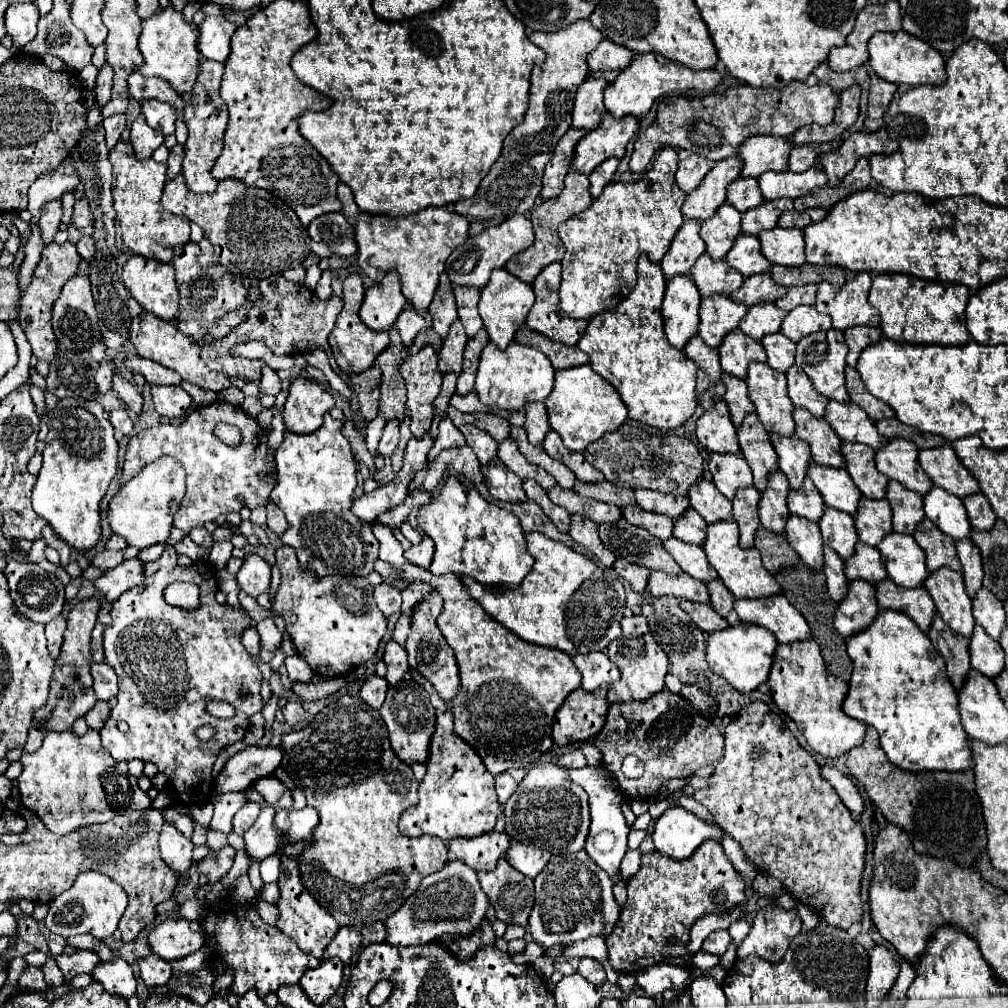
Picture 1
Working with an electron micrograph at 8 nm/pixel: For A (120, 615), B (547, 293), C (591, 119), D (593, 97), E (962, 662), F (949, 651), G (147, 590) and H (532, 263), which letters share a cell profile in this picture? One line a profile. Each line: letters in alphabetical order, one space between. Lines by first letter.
A G
B
C D
E F
H

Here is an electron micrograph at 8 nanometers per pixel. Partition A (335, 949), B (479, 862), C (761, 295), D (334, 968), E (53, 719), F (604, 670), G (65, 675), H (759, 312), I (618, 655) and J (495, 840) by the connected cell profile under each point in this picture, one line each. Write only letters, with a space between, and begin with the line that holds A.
A
B J
C
D
E G
F
H
I

